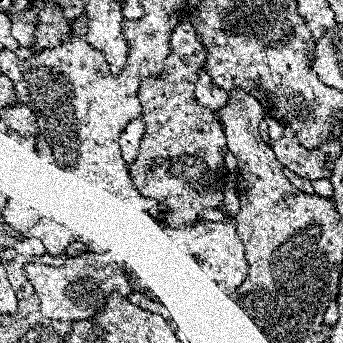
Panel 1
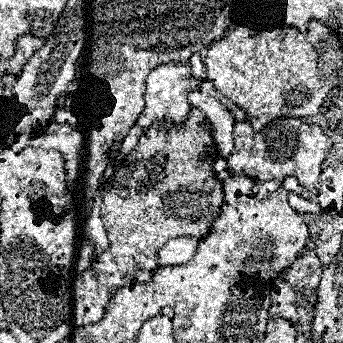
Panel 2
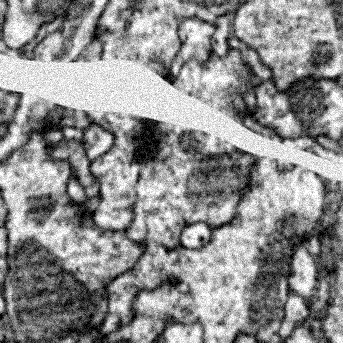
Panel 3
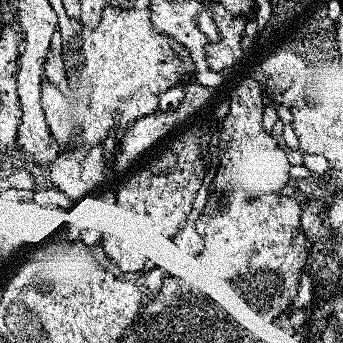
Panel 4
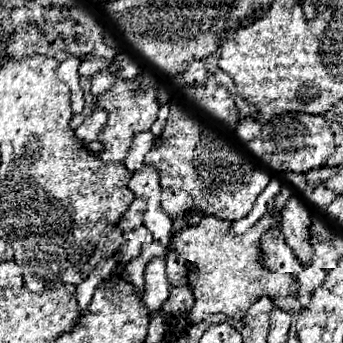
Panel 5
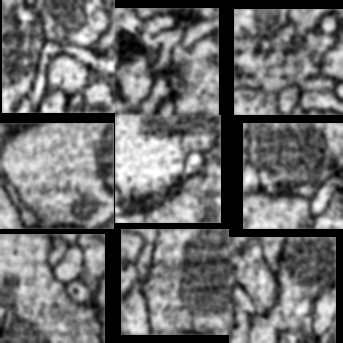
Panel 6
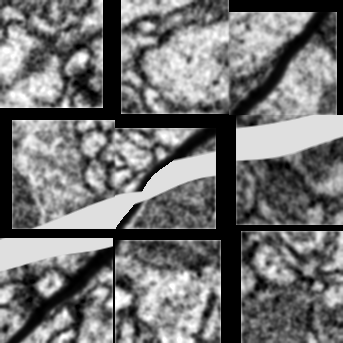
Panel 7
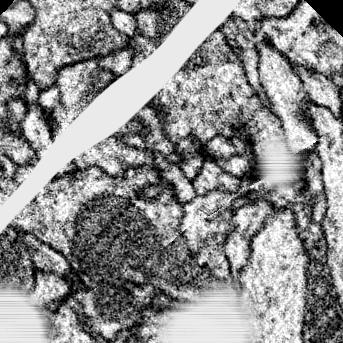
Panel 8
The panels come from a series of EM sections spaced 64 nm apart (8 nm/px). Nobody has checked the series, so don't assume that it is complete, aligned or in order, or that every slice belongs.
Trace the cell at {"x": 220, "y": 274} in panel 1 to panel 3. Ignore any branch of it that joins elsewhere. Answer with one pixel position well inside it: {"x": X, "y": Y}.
{"x": 196, "y": 41}

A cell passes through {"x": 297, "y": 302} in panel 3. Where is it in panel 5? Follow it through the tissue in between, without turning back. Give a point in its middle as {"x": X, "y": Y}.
{"x": 282, "y": 262}

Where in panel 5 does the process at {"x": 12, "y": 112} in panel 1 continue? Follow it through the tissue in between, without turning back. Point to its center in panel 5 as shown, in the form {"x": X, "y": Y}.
{"x": 295, "y": 218}

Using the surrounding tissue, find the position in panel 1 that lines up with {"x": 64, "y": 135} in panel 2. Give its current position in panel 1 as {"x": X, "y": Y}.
{"x": 311, "y": 170}

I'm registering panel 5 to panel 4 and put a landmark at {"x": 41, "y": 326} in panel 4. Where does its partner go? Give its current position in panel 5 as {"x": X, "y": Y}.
{"x": 324, "y": 55}

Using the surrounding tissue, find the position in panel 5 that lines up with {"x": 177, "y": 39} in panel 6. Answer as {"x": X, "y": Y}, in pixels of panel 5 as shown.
{"x": 199, "y": 238}

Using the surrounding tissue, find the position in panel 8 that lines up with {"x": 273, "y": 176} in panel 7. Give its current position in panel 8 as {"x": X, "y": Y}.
{"x": 130, "y": 301}

